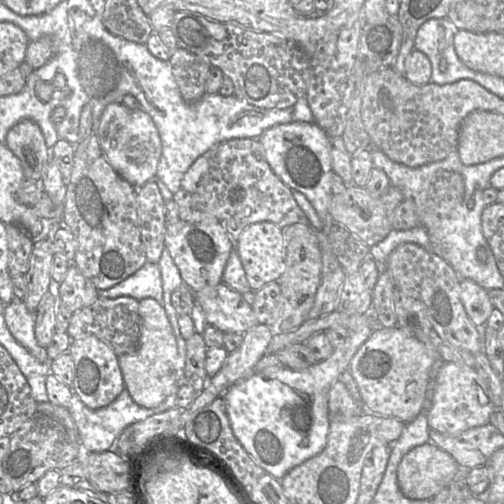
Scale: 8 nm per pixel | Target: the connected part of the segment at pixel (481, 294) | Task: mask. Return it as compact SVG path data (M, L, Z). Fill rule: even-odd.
M460 279L460 298L472 323L477 327L485 326L494 309L488 290L471 279Z

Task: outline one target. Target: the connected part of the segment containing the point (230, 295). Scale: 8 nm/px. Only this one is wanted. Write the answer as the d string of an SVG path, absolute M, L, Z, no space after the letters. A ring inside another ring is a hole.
M223 281L197 292L195 303L202 309L207 324L223 333L245 333L259 324L252 306L243 295Z

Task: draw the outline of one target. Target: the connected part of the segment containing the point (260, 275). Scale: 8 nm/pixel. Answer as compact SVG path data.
M269 221L251 224L235 240L235 249L251 290L258 291L268 283L278 281L286 260L286 241L282 228Z

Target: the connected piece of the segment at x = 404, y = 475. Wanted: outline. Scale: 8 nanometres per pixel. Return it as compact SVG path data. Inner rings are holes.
M427 442L402 457L397 468L398 486L409 499L431 499L451 482L458 468L450 454Z

